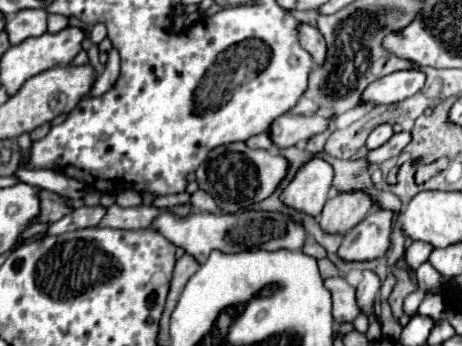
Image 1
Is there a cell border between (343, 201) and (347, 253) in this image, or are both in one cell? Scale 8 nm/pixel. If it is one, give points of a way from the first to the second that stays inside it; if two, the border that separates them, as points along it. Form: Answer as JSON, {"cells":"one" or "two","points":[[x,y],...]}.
{"cells":"two","points":[[343,235],[346,235],[348,232],[350,232],[350,230],[354,228],[354,226],[357,226],[368,215],[368,212],[375,206],[375,203]]}

